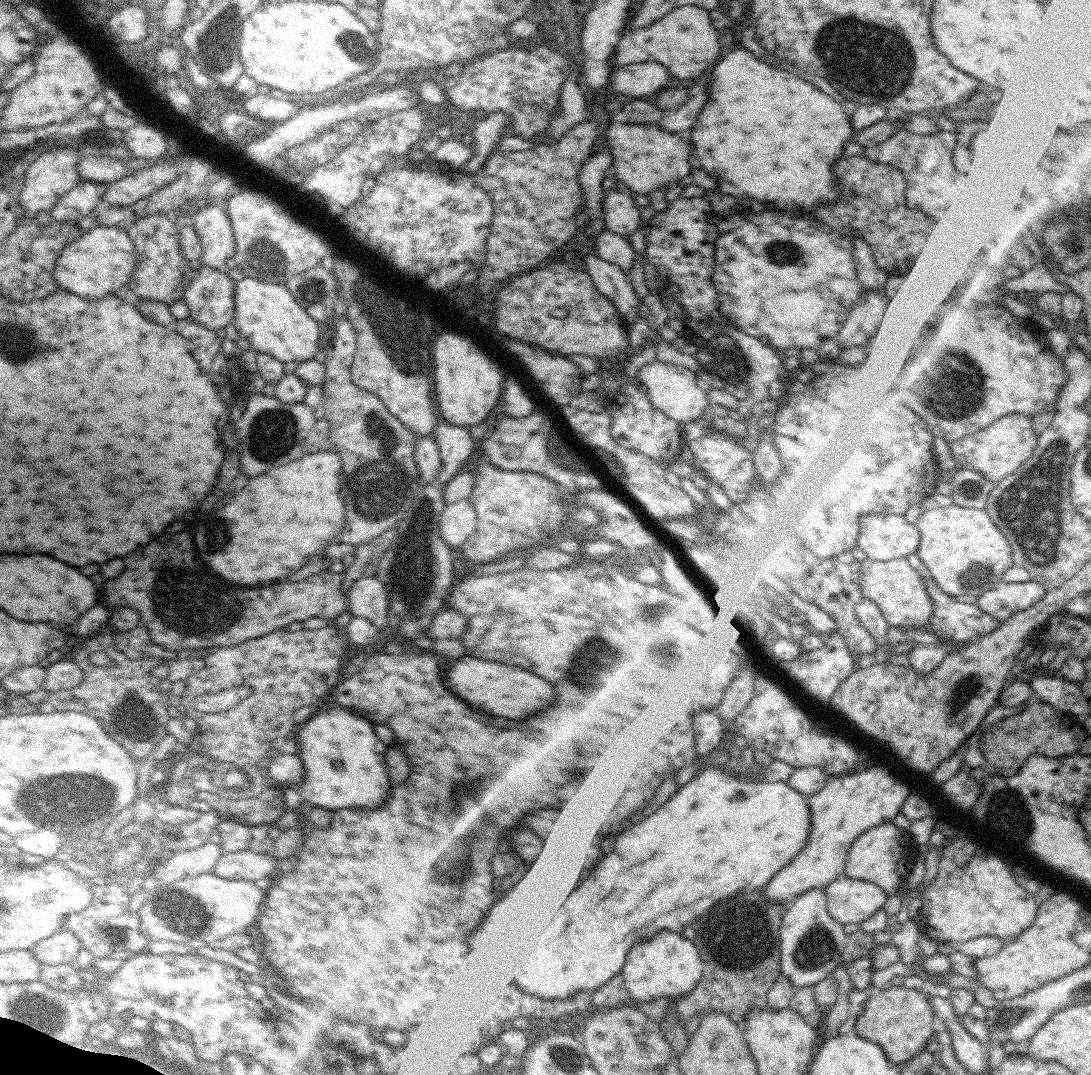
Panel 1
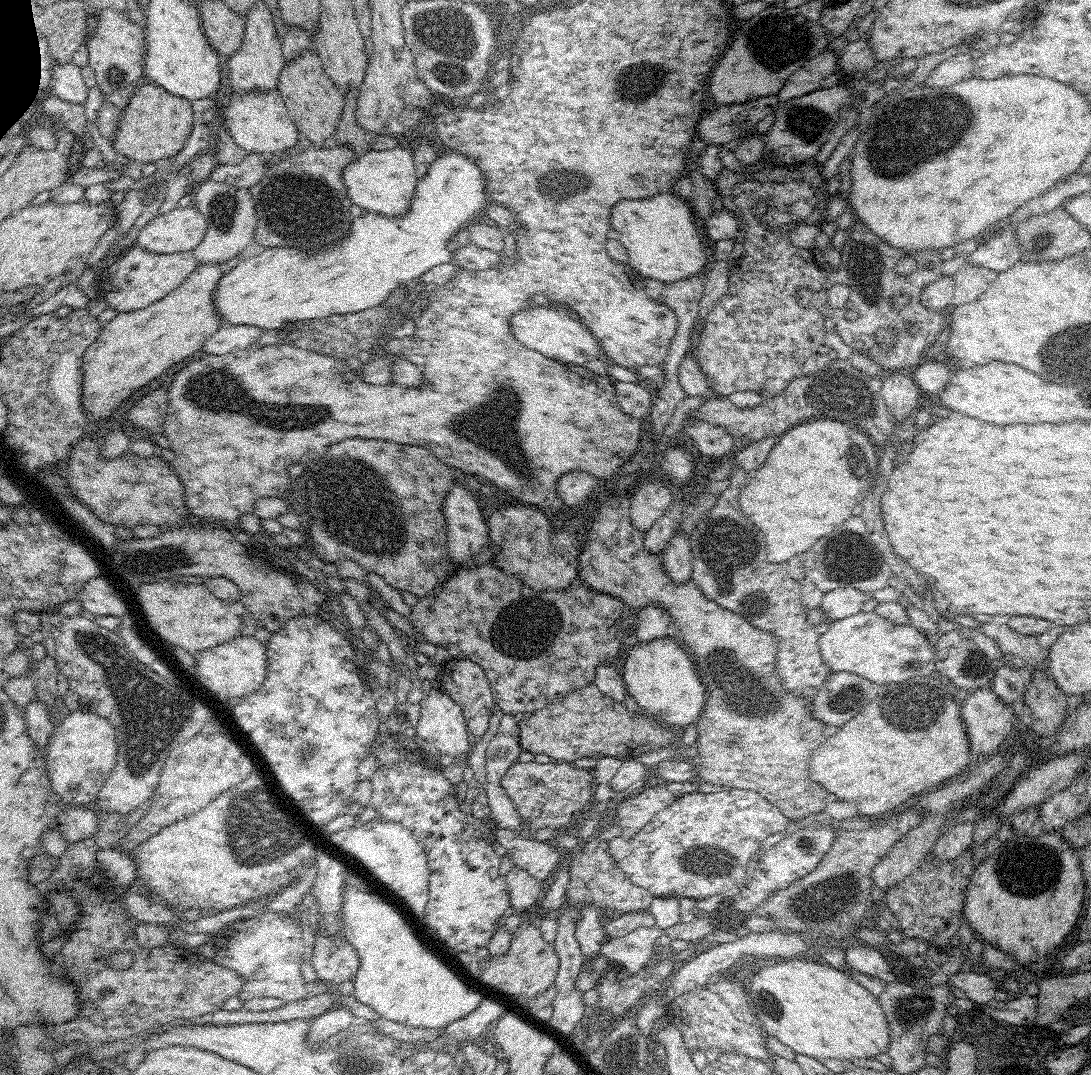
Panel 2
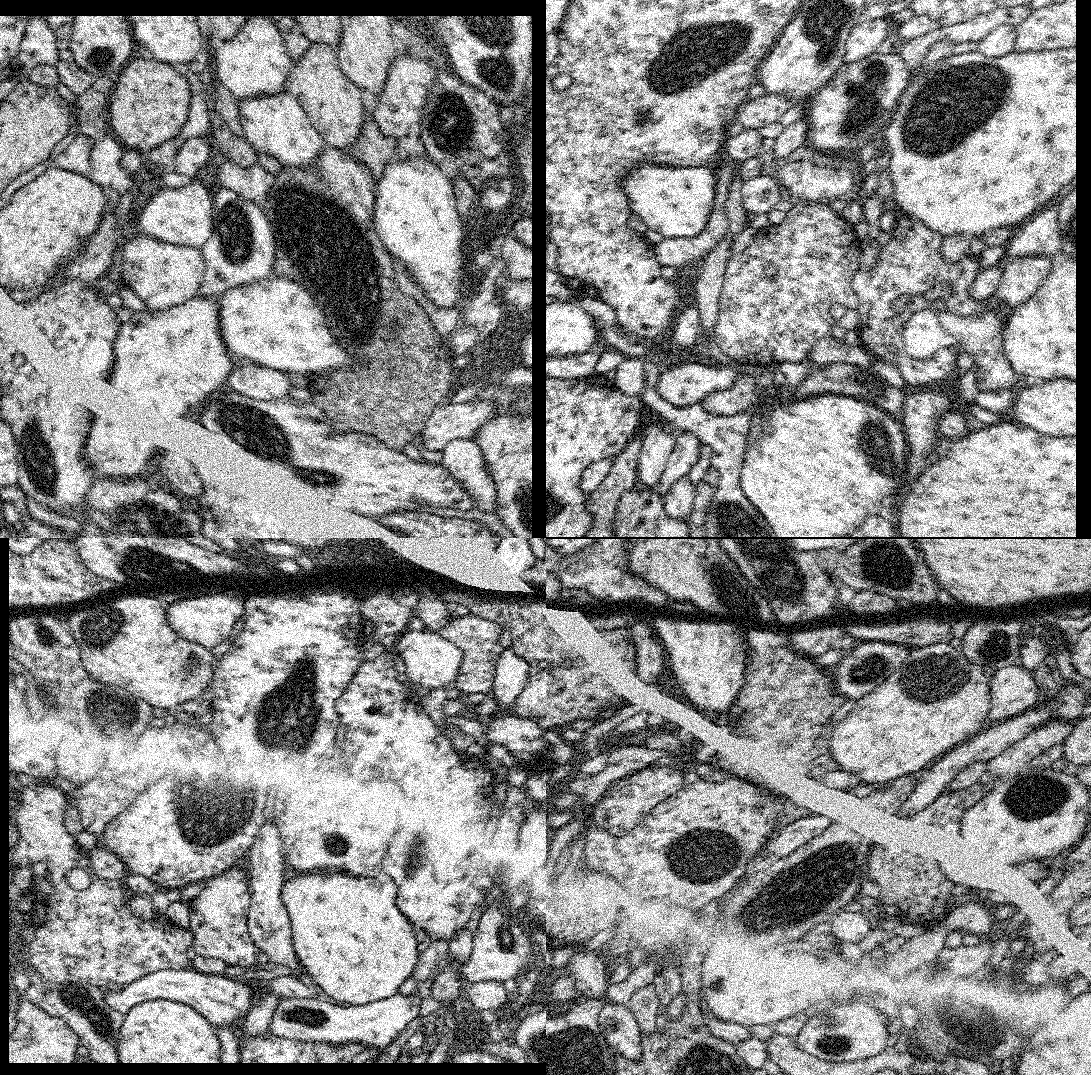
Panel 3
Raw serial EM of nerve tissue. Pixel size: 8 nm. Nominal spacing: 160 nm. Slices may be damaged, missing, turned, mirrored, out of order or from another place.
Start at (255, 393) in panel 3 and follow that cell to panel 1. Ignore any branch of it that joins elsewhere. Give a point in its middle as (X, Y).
(811, 779)

